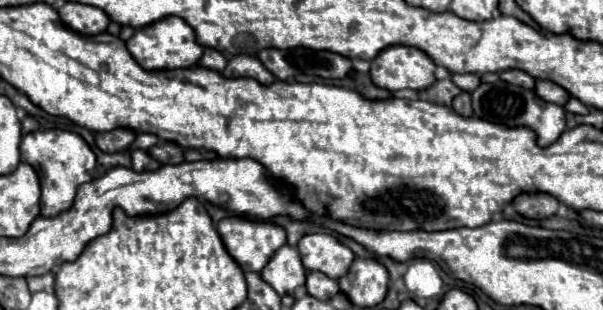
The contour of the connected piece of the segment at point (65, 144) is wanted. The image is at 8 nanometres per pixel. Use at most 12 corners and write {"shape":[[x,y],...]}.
{"shape":[[67,130],[23,136],[41,180],[41,214],[73,206],[95,178],[95,154]]}

